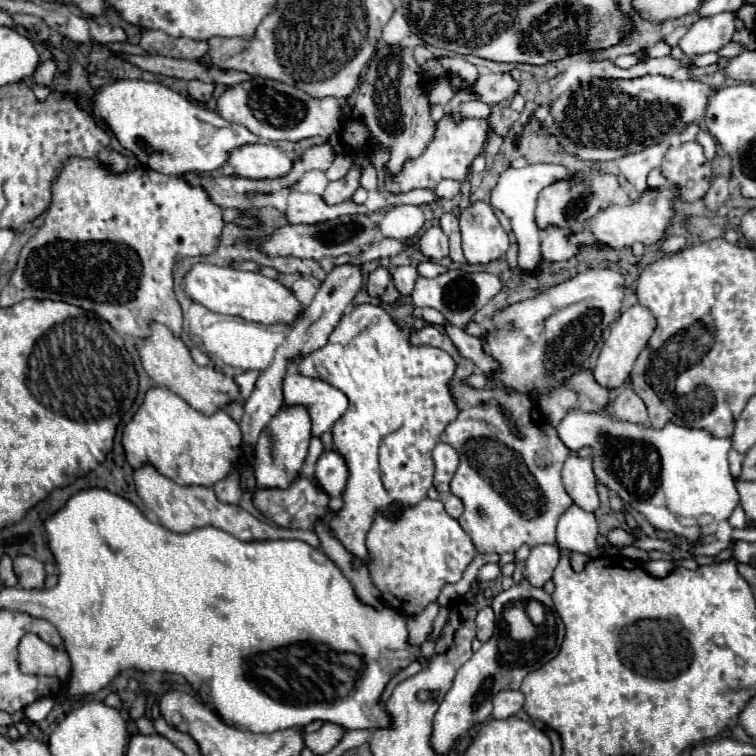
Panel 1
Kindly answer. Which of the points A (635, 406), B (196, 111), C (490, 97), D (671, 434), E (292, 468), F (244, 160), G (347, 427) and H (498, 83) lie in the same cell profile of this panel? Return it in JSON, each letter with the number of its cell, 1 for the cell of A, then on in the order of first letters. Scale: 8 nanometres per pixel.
{"A":1,"B":2,"C":3,"D":4,"E":5,"F":6,"G":7,"H":3}

